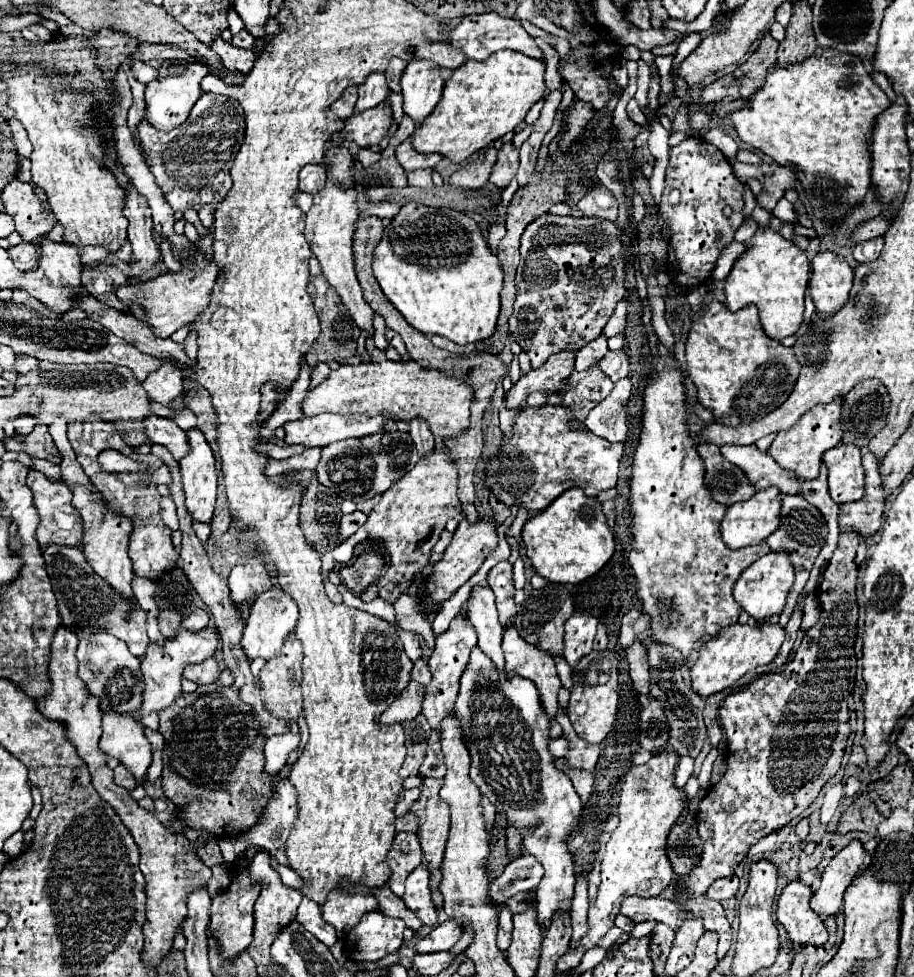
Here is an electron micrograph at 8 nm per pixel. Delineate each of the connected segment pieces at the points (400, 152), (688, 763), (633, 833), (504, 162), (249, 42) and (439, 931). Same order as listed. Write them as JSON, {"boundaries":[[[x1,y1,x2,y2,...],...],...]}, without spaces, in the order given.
{"boundaries":[[[406,139,402,145,398,145,396,149,396,159,398,163,406,169,406,171,414,171,414,169,426,169,426,167,434,167,442,157,440,155,418,155,418,151,412,149,410,141]],[[680,757,678,765,676,765,676,785,682,789,686,785,686,781,690,779,694,771,694,759,692,757]],[[664,749,648,763,632,767,626,773,618,805,620,825,606,845,606,855,602,861,602,885,598,889,598,899,590,903,590,931,578,947,592,949,598,939,604,937,604,933,614,925,614,919,620,913,622,901,626,897,658,897,670,885,674,871,666,855,666,839,686,805,684,791,674,785,676,761,678,755,670,749]],[[524,127,518,135,514,135,514,139,510,143,504,143,504,147,498,151,498,161,492,167,492,175,490,175,490,183,498,189,506,189,508,183,514,179,516,171,518,171,518,151,520,145,524,143,524,139,530,135,532,127]],[[242,29,238,35,234,35,232,43,234,43,236,47,240,47,240,49,252,49,252,47,254,47,254,37,252,37,248,31]],[[448,919,444,923,440,923,428,937,418,939,414,949,418,953,438,953,438,951,450,951,458,939,462,937,462,925,454,919]]]}

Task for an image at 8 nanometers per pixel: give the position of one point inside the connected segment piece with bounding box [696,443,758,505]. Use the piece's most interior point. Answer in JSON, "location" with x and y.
{"location":[728,484]}

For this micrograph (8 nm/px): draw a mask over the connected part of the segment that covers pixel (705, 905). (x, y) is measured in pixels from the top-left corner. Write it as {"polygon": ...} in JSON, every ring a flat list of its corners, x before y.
{"polygon":[[700,895,689,900,685,906,692,915,702,917,704,927,708,931,716,931,720,935,720,941,718,941,718,959,724,959,724,955,728,953,728,949,732,945,732,931,730,931,730,923,728,923,728,919,724,915,722,905,718,901,708,899,706,895]]}

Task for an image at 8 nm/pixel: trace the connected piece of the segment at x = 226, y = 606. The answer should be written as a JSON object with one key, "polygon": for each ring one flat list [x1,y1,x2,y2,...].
{"polygon":[[152,445,152,453,164,461,164,465,170,469,172,473,172,483,168,485,170,489,170,495,176,503,176,511,178,511,178,519,180,519,180,531,182,531,182,549,180,549,180,557,182,557,182,569,188,577,188,581,192,583,192,587,196,589,196,593,200,595,200,599,208,605,208,609,212,611,214,615,214,621,216,621,216,627,220,629,220,641,222,641,222,657,224,657,224,663,226,667,232,671,234,675,234,687,240,689,240,695,242,695,242,701,250,703,254,707,254,717,260,721,260,727,262,731,266,733,266,737,272,737,272,735,278,735,278,733,284,733,286,731,286,723,280,721,280,719,274,719,270,713,264,711,262,707,262,697,258,695,260,691,260,681,250,673,250,659,246,659,244,651,242,651,242,645,240,645,240,639,242,639,242,631,244,631,244,619,242,615,238,615,238,609,234,607,232,599,230,599,230,589,228,589,228,583,226,583,226,577,220,577,218,573,214,573,208,557,206,557,206,549,202,549,202,543,200,539,196,537,194,529,192,529,192,517,190,513,186,511,186,505,184,505,184,491,182,491,182,483,180,483,180,467,178,463,172,459,172,455,166,451,166,447,162,445]]}

